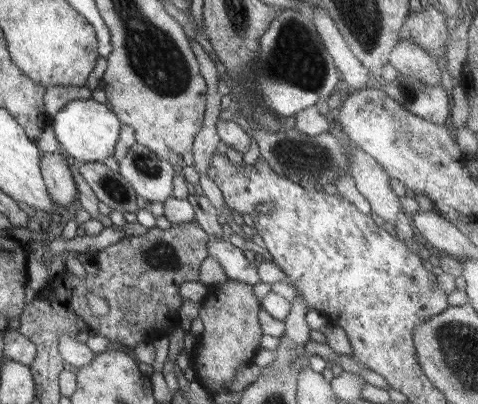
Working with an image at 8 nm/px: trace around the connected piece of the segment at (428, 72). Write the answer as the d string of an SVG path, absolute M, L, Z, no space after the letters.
M406 39L394 44L388 55L388 62L398 74L412 76L426 86L440 84L441 72L436 60L431 58L420 46Z

